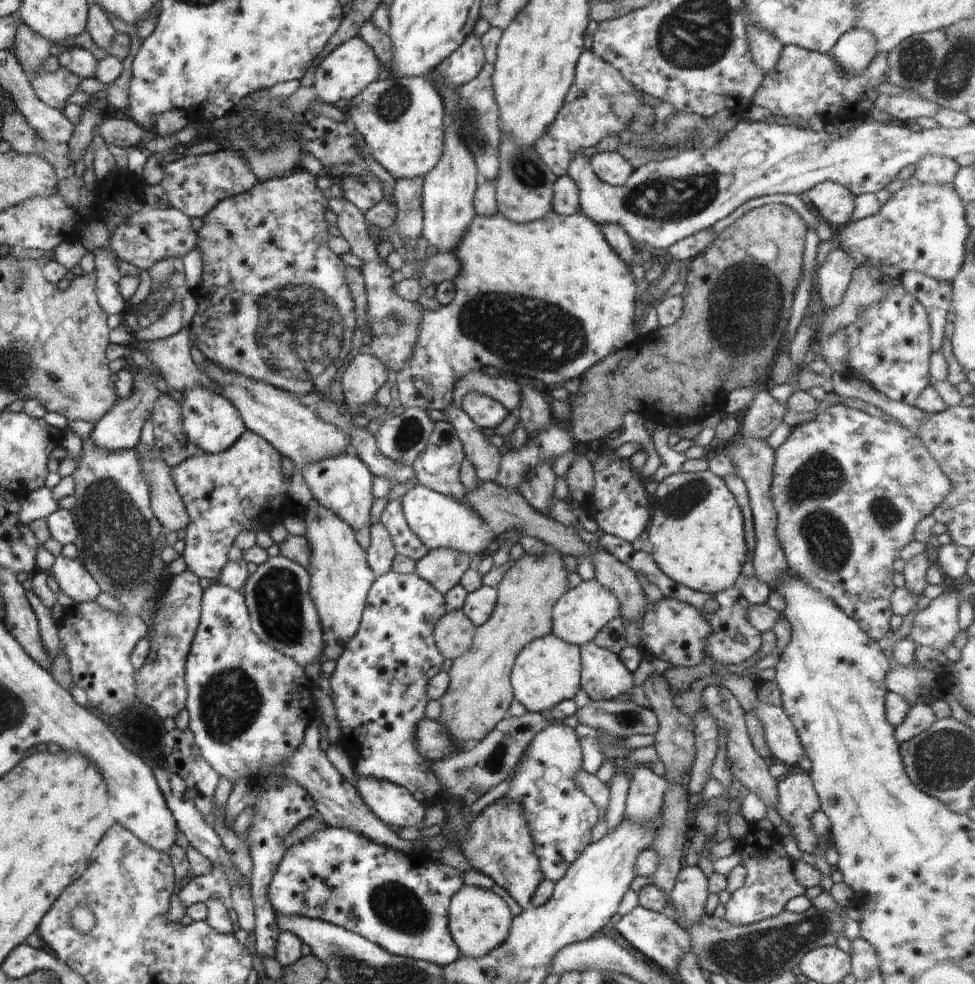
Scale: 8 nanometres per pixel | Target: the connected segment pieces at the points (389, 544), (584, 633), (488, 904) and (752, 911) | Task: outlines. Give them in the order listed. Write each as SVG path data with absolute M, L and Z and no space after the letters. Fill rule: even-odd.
M382 522L370 526L370 546L367 548L367 563L377 576L390 572L392 560L397 555L390 533Z
M596 579L581 581L575 588L568 589L552 609L552 634L560 640L581 647L593 642L594 636L614 618L620 617L620 604L616 596Z
M462 886L449 904L449 929L461 956L466 958L482 958L492 950L504 944L513 916L506 902L491 890L476 888L476 886Z
M749 823L746 834L736 848L741 863L746 868L746 878L742 887L730 896L725 904L724 920L736 926L754 924L768 917L778 916L788 900L804 895L806 889L798 884L794 876L794 864L783 843L782 834L774 828L772 831L760 830L759 823Z

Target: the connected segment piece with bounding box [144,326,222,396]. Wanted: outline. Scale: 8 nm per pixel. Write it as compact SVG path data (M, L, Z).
M184 326L175 335L148 341L144 354L158 368L170 389L183 393L188 388L204 386L222 396L218 384L192 361L190 347L190 327Z

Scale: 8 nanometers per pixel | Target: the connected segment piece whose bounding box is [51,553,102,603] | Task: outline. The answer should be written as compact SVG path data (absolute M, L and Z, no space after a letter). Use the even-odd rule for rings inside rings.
M60 553L51 569L60 590L74 603L97 602L102 590L80 560L72 560Z

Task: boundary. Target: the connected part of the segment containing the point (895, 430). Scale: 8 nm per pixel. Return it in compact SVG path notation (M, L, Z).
M843 403L828 406L814 419L792 427L786 441L775 450L772 482L770 482L770 500L776 510L778 521L776 534L782 545L789 572L798 580L804 580L810 584L814 590L822 592L828 600L832 600L832 604L836 604L848 618L852 618L860 625L862 632L865 632L868 638L872 638L874 642L884 639L891 633L890 618L895 614L891 607L891 596L895 589L892 579L896 572L893 562L900 557L900 550L913 541L918 522L930 515L948 496L950 490L952 490L952 482L942 472L937 459L932 458L922 441L901 423L894 422L894 420L882 420L878 416L871 416L862 410L854 410Z

